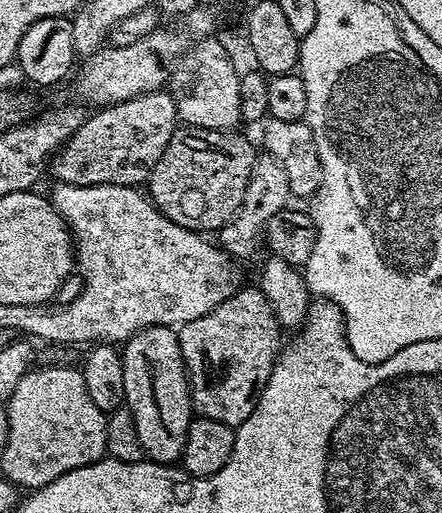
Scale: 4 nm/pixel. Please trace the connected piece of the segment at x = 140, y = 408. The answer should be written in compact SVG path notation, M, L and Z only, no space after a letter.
M153 325L134 334L121 350L124 363L125 408L136 419L143 454L159 463L174 463L181 458L192 420L190 382L177 332L168 325Z

